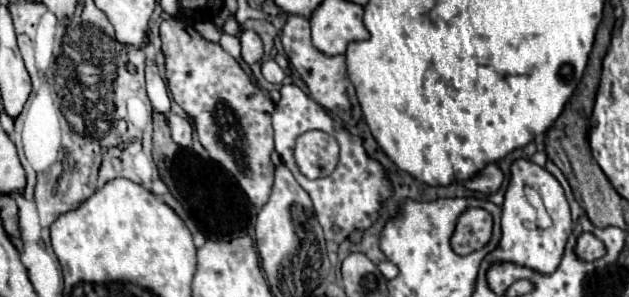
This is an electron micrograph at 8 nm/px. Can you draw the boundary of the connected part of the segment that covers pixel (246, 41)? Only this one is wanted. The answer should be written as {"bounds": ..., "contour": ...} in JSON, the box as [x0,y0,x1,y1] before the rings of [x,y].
{"bounds":[239,30,263,64],"contour":[[[243,30],[239,40],[241,40],[241,56],[243,56],[243,60],[247,64],[259,62],[261,56],[263,56],[263,44],[261,44],[259,34],[253,32],[253,30]]]}

